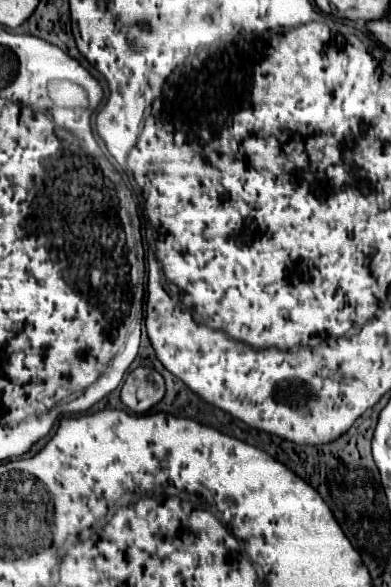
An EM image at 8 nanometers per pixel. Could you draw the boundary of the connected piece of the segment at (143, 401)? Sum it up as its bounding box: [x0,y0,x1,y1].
[122,367,164,413]

